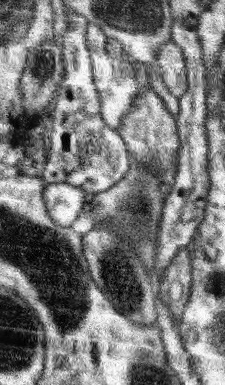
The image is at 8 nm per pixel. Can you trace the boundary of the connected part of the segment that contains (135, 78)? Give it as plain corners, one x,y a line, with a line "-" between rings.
90,23
86,28
86,43
90,52
94,85
99,93
101,116
108,127
115,129
119,126
123,115
132,107
136,96
145,89
151,89
150,82
147,81
146,69
139,63
136,63
137,69
135,69
130,61
123,58
124,55
111,57
105,49
107,36
96,24

